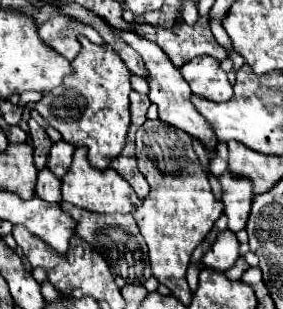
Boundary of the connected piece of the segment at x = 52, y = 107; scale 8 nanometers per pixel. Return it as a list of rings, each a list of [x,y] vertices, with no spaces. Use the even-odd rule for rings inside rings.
[[[79,35],[81,51],[71,61],[73,87],[57,87],[39,103],[27,105],[37,109],[51,127],[55,127],[65,141],[75,147],[89,149],[89,163],[95,169],[107,169],[109,163],[123,151],[129,127],[129,69],[111,45],[93,45],[87,37]]]

